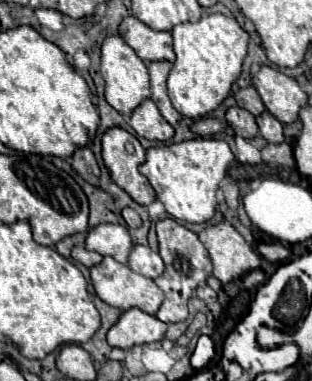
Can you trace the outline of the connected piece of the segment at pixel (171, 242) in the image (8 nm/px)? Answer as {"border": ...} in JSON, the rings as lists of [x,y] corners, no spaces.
{"border":[[[166,217],[160,219],[156,223],[156,235],[158,235],[158,245],[160,245],[160,257],[166,265],[164,273],[154,279],[156,285],[164,291],[164,301],[156,313],[156,317],[164,323],[178,323],[178,321],[186,321],[188,317],[188,299],[194,295],[196,287],[200,281],[206,281],[212,273],[212,261],[208,257],[206,247],[200,243],[198,235],[186,227],[182,227],[180,223],[176,223],[174,219]]]}

